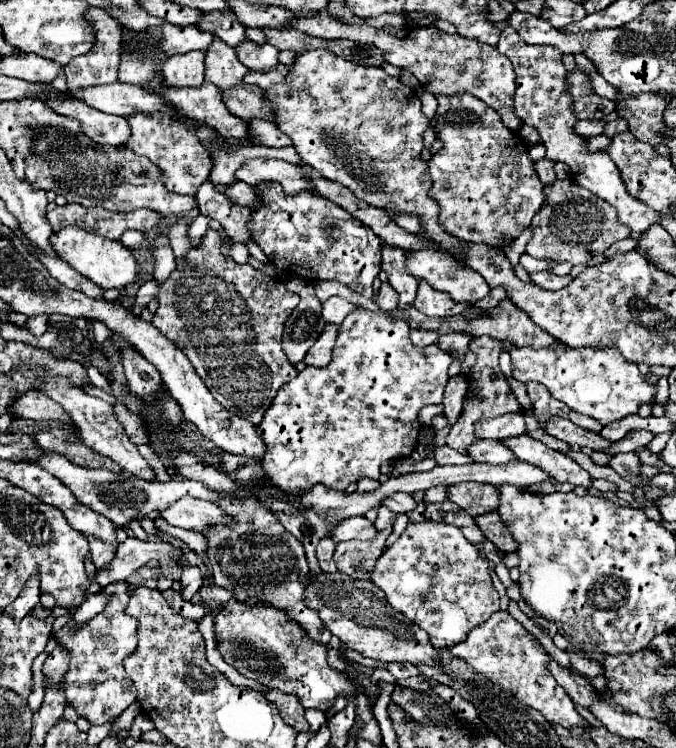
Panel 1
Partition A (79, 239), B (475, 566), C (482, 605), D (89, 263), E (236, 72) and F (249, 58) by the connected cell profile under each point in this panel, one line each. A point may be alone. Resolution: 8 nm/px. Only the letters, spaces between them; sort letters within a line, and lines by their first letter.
A D
B C
E
F

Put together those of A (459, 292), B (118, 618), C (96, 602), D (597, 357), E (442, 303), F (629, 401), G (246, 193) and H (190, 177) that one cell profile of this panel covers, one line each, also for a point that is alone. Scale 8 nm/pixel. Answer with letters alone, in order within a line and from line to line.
A
B
C
D F
E
G
H

